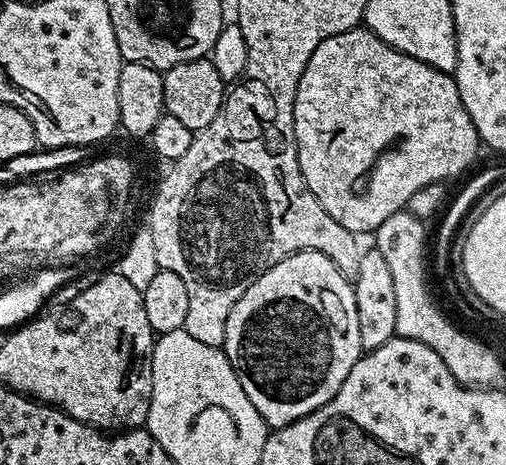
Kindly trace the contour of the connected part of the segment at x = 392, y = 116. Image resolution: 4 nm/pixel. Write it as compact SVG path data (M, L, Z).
M366 28L346 30L340 34L329 36L313 52L305 72L299 77L299 87L295 97L295 143L299 167L307 186L317 196L317 200L345 228L349 228L356 236L370 235L378 226L385 224L393 212L404 209L408 200L417 192L417 188L425 188L425 184L434 182L446 183L447 178L455 178L462 170L471 166L471 161L481 151L481 143L477 128L473 128L473 120L469 120L469 112L465 112L465 104L461 104L461 92L457 88L454 77L446 70L438 70L397 48L393 48Z

